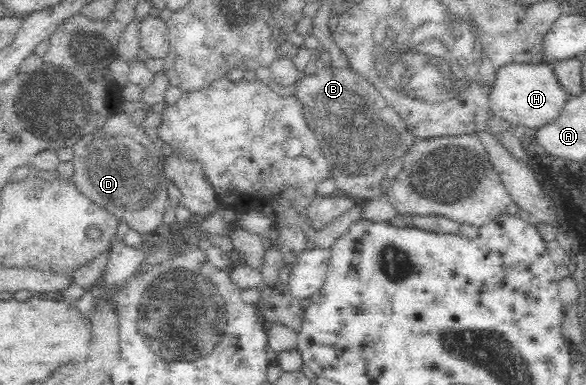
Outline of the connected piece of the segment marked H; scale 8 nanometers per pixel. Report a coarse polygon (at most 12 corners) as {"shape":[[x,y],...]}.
{"shape":[[552,65],[493,75],[489,107],[513,128],[555,119],[569,95]]}

